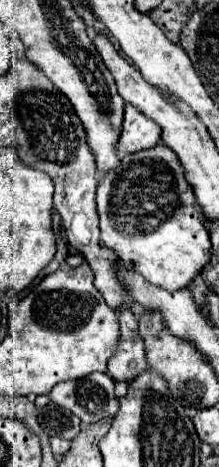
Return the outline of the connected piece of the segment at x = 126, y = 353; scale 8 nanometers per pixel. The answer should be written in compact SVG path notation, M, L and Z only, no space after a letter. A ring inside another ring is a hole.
M119 307L119 347L109 359L109 373L115 381L131 381L139 371L145 371L145 351L143 351L143 339L139 337L135 315L129 307Z

